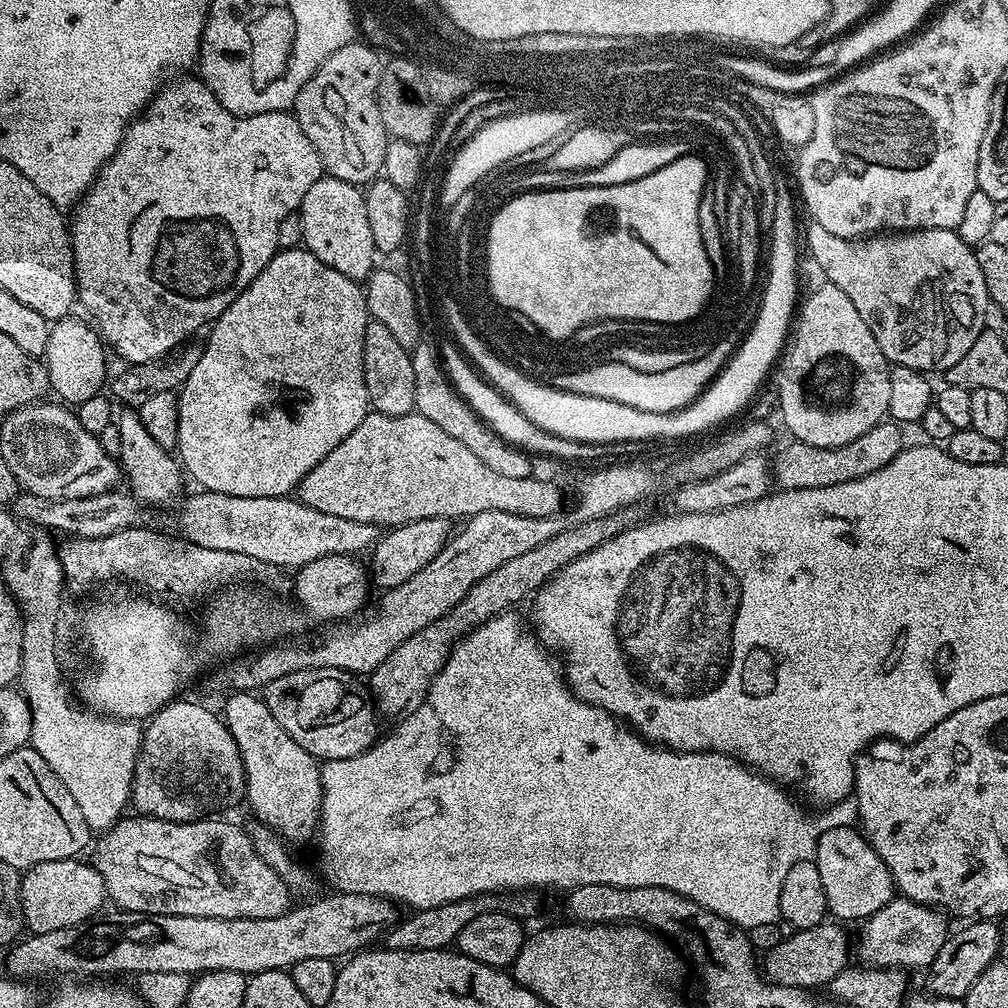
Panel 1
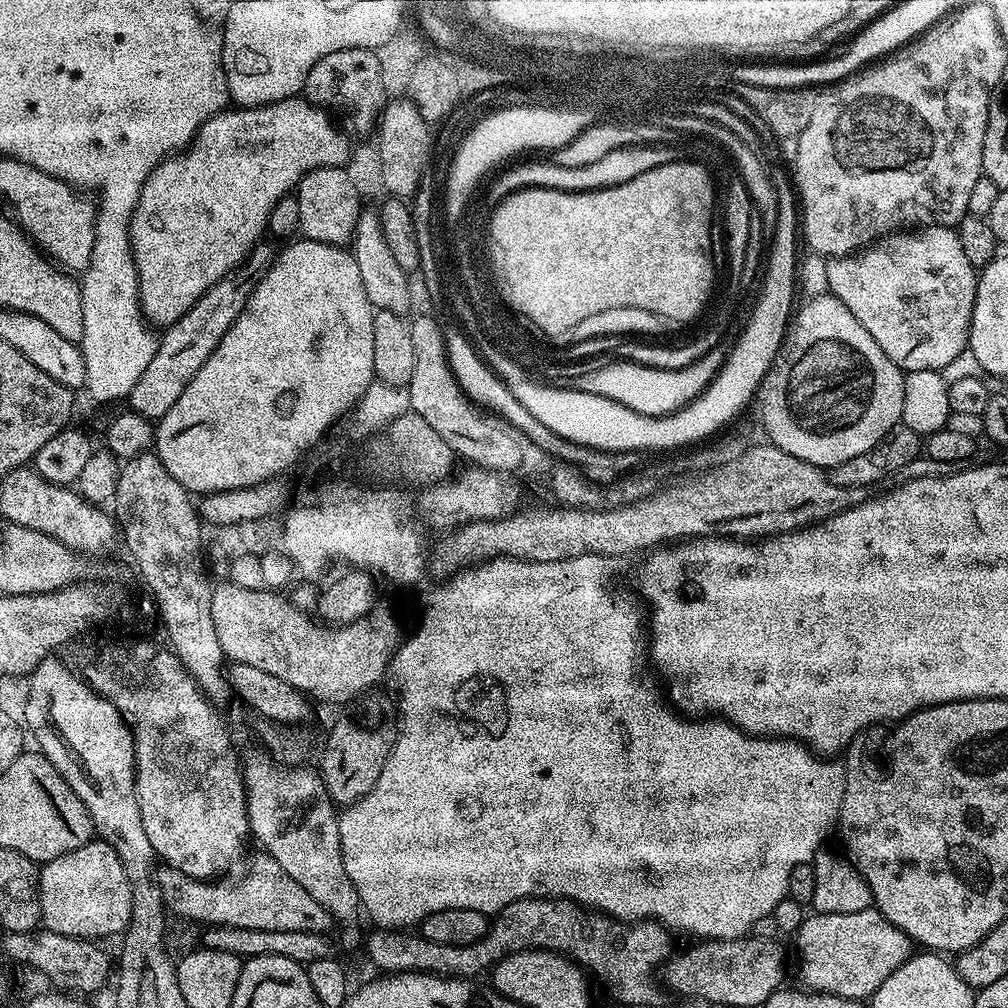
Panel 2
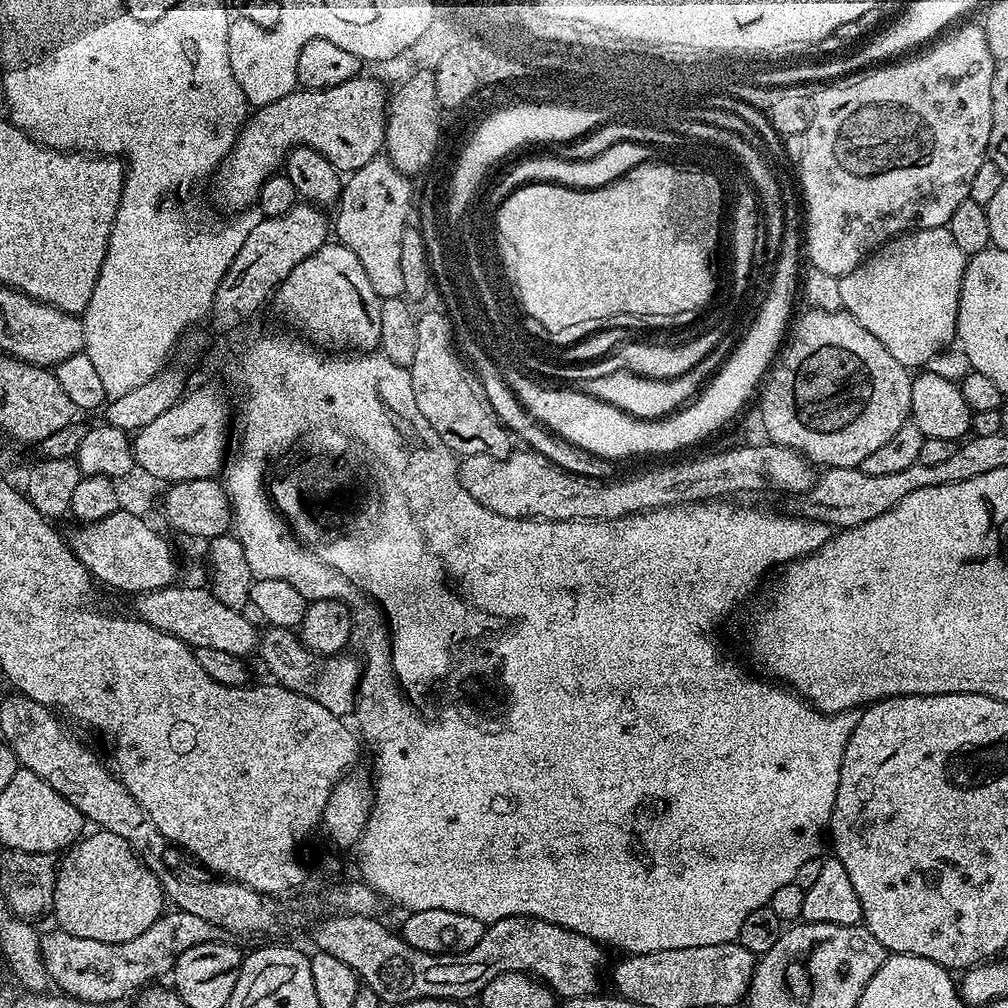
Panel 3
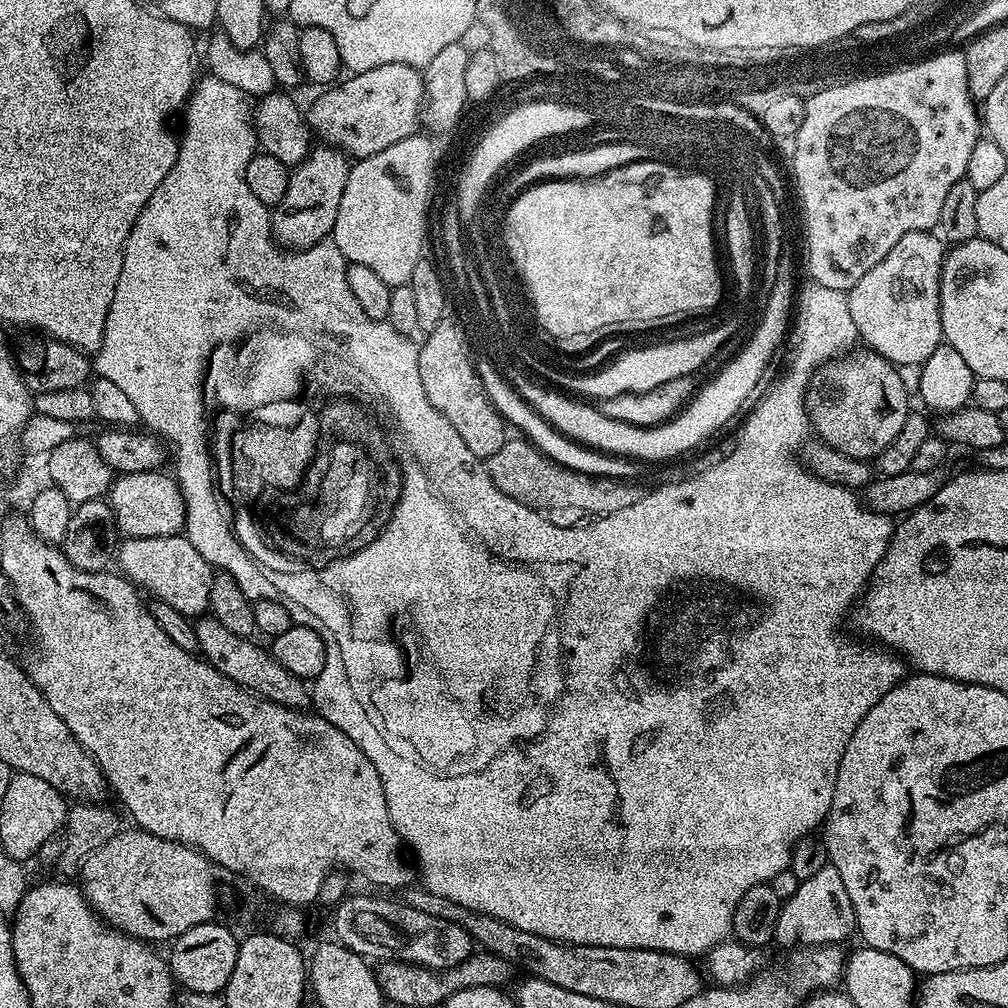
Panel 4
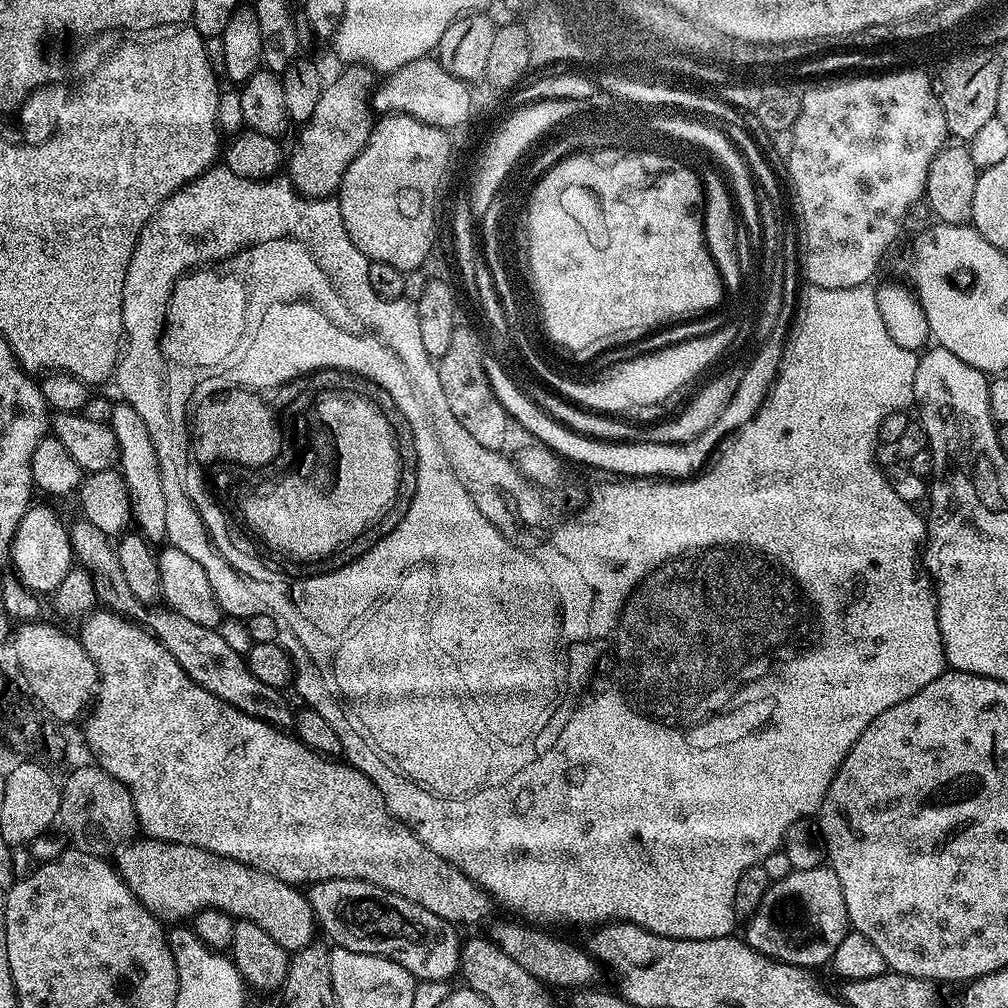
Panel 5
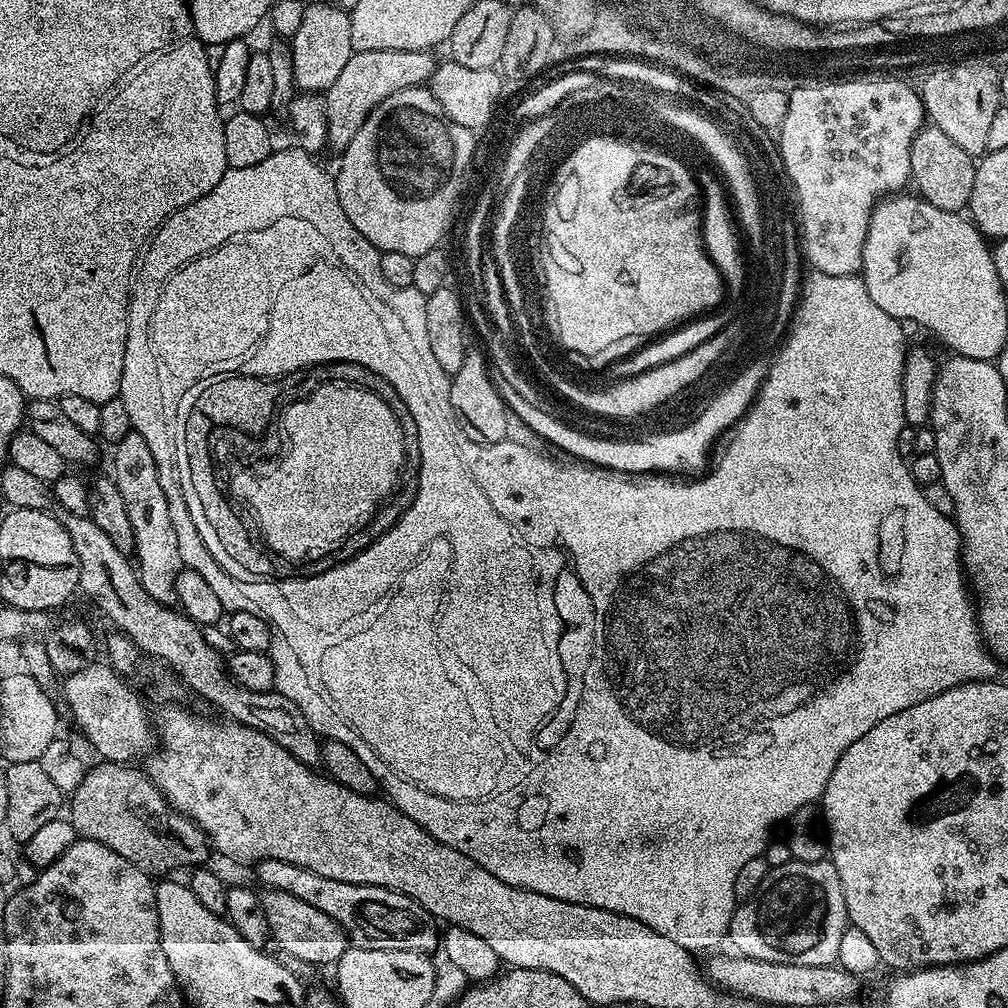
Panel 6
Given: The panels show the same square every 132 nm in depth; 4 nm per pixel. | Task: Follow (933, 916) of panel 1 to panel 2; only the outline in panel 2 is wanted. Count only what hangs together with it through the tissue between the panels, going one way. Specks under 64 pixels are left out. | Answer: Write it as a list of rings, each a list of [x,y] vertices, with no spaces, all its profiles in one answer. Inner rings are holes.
[[[870,907],[866,910],[858,910],[854,914],[815,914],[805,915],[804,921],[794,935],[796,948],[800,951],[802,964],[800,972],[809,989],[813,992],[829,992],[842,998],[851,1000],[867,1001],[898,970],[914,955],[914,941],[898,926],[891,922],[879,912],[877,908]]]

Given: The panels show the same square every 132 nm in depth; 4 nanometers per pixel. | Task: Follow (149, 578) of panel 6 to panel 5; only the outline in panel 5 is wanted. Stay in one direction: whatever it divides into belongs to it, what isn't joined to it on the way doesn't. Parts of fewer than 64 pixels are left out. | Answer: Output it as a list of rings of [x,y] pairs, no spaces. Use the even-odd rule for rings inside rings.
[[[123,402],[113,403],[110,423],[114,430],[114,438],[118,438],[120,447],[118,470],[124,475],[128,493],[132,498],[135,525],[140,526],[139,531],[145,540],[163,541],[166,534],[166,494],[162,494],[158,454],[154,454],[154,442],[150,442],[150,430],[146,430],[146,422],[142,422],[138,410]]]

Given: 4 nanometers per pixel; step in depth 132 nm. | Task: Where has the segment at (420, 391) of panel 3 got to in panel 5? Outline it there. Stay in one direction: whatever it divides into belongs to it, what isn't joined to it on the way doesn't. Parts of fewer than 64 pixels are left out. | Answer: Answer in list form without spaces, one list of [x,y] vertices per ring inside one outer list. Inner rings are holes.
[[[456,327],[450,337],[450,346],[446,354],[438,358],[438,378],[442,382],[442,390],[446,390],[446,402],[450,402],[450,410],[454,410],[454,418],[466,426],[466,431],[486,450],[495,452],[507,449],[508,424],[510,417],[503,404],[495,397],[490,380],[484,369],[485,345],[476,336]]]

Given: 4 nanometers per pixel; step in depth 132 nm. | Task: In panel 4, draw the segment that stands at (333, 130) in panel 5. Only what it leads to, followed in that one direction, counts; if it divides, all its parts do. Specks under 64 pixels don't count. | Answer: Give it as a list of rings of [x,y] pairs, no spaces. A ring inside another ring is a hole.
[[[331,146],[313,147],[307,158],[295,165],[289,174],[285,197],[270,212],[277,244],[288,250],[303,250],[331,237],[338,206],[342,206],[342,190],[346,190],[349,167],[349,157]]]

